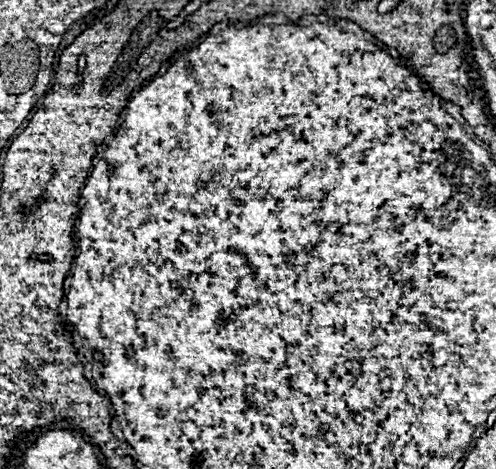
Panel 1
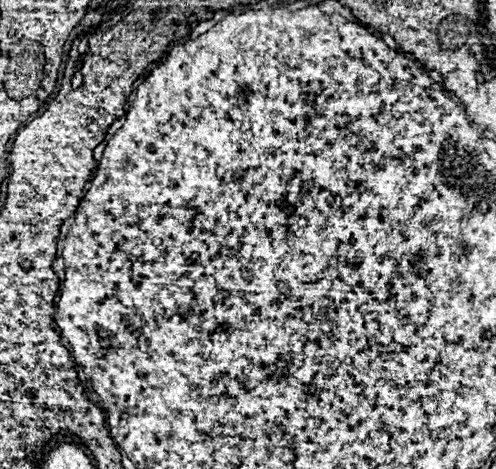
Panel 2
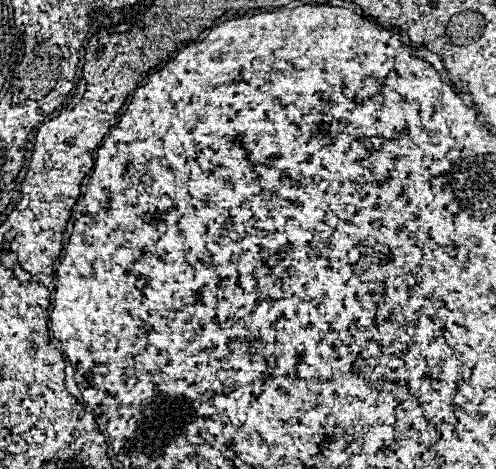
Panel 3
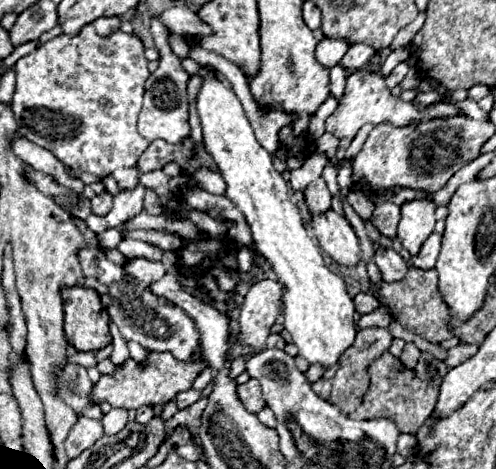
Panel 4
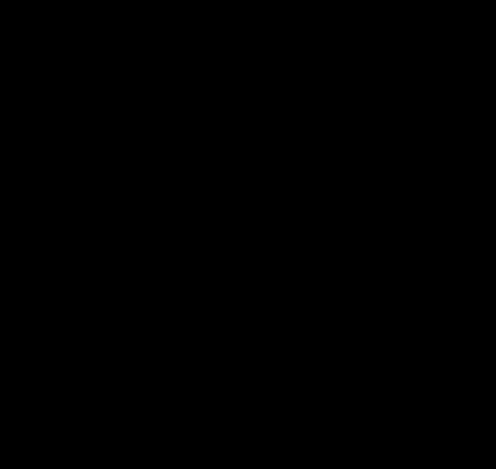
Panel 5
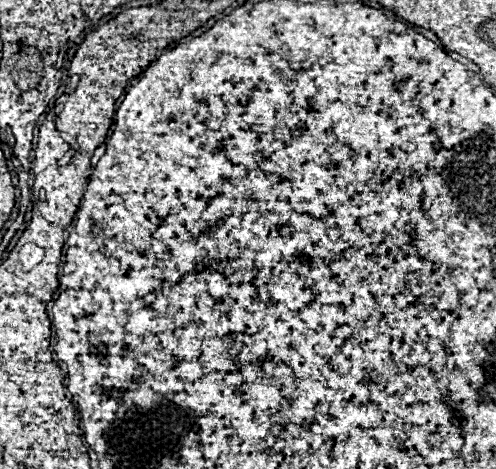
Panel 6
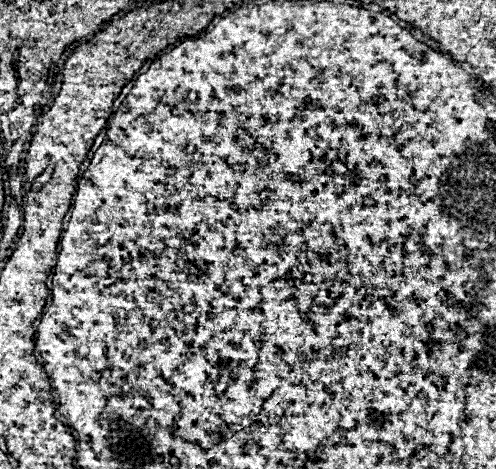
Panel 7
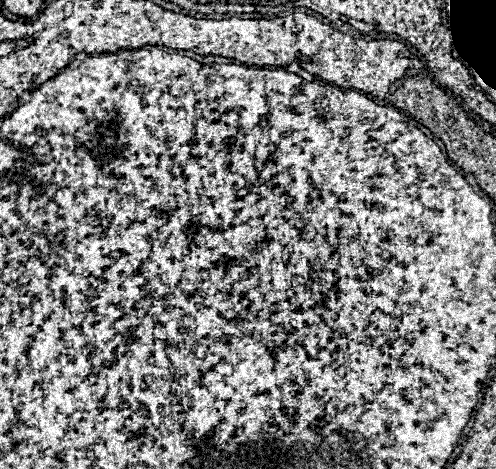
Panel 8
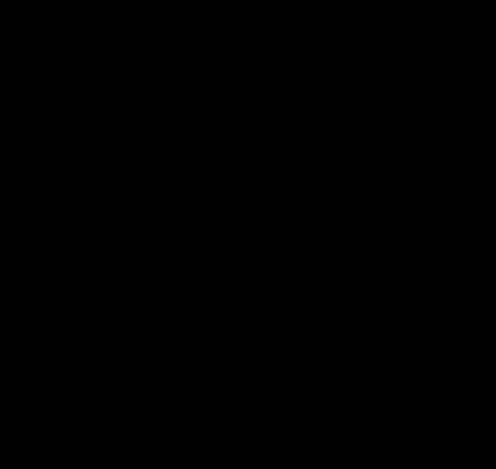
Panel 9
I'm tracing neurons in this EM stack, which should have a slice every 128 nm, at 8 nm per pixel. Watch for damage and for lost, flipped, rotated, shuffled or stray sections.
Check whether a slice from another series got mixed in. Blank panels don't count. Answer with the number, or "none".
4

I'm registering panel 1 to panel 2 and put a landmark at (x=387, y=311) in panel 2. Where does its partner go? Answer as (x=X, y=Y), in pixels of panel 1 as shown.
(x=383, y=310)

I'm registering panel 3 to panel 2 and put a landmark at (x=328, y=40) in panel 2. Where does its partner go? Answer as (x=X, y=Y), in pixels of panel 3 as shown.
(x=330, y=43)

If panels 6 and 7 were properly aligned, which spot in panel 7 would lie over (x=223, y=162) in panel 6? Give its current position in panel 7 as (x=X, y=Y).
(x=214, y=168)

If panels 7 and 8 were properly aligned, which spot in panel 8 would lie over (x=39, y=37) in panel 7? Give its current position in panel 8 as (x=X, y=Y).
(x=409, y=9)

